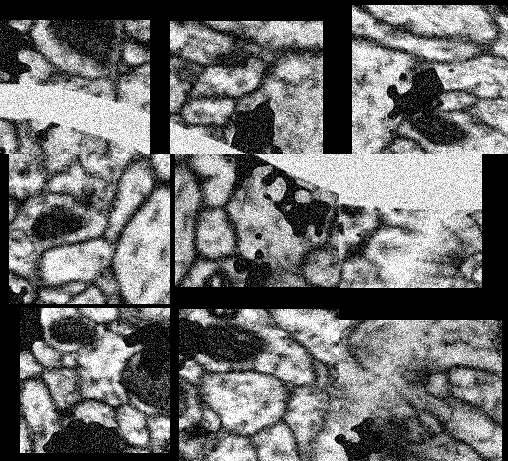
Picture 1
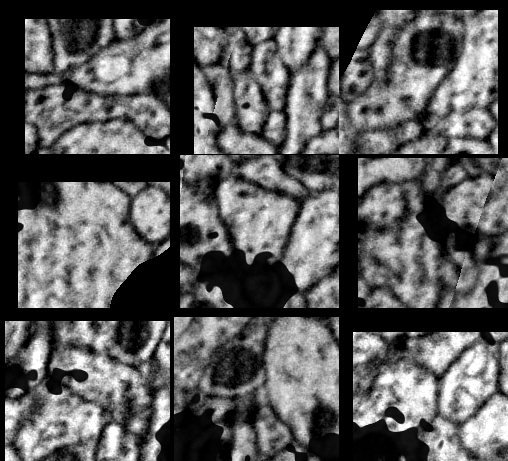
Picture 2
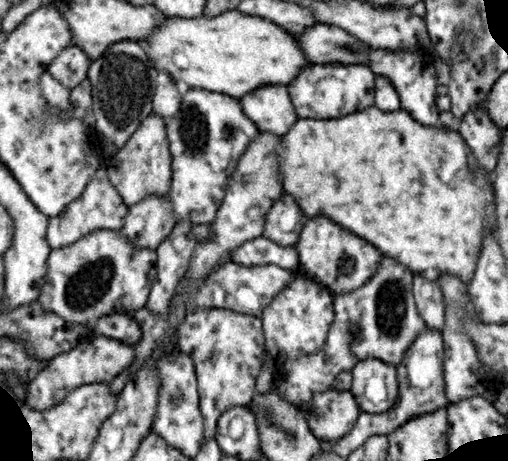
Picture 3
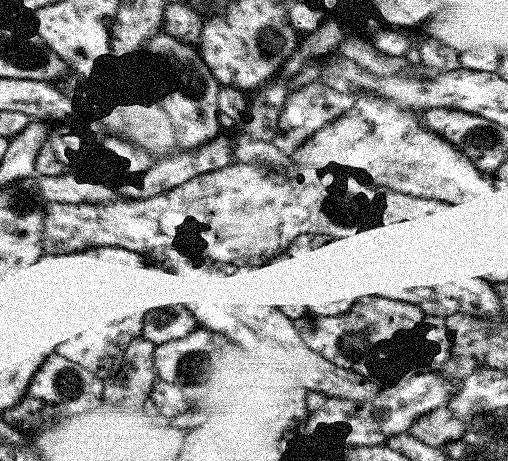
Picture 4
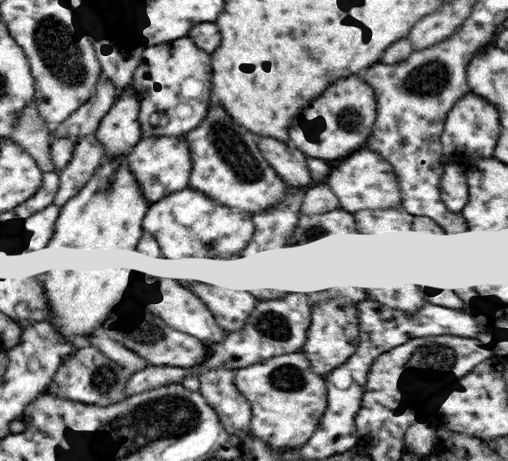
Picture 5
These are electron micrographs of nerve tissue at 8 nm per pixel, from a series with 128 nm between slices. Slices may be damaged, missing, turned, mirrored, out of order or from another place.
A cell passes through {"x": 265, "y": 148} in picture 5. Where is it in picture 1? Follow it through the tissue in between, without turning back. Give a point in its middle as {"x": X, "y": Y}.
{"x": 324, "y": 267}

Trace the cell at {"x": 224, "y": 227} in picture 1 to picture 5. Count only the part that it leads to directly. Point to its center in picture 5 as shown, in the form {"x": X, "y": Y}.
{"x": 161, "y": 166}

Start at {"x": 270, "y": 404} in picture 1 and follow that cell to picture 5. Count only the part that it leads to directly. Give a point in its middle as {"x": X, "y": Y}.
{"x": 183, "y": 309}

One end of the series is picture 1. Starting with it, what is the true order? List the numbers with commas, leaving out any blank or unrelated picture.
1, 3, 5, 2, 4

